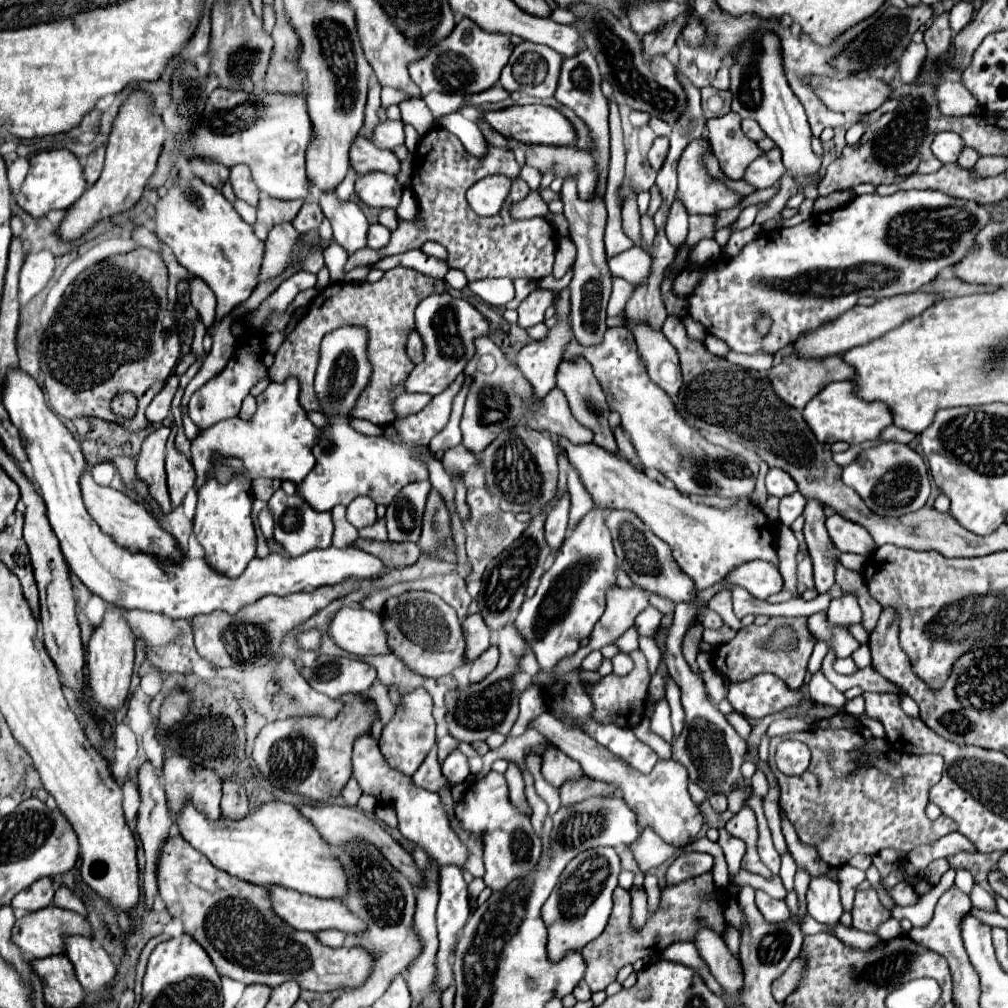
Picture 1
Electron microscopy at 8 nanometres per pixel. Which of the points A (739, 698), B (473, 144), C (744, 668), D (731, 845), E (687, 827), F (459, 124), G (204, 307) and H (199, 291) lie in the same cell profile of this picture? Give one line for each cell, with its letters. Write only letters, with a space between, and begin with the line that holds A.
A
B F
C
D
E
G H

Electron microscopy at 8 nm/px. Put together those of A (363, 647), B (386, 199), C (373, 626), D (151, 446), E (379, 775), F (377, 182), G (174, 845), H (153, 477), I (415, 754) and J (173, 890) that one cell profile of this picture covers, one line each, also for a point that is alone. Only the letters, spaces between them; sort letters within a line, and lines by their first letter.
A C
B F
D H
E
G J
I

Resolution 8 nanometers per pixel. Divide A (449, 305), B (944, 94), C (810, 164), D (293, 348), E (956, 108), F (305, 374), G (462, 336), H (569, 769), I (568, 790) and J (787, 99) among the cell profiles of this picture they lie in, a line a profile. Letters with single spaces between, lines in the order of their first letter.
A G
B E
C J
D F
H
I

